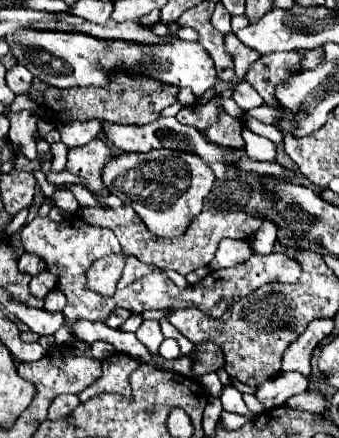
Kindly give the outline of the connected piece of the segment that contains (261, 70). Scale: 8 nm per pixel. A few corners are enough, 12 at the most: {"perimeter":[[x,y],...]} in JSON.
{"perimeter":[[275,52],[251,64],[245,80],[281,110],[275,88],[301,72],[303,54]]}

